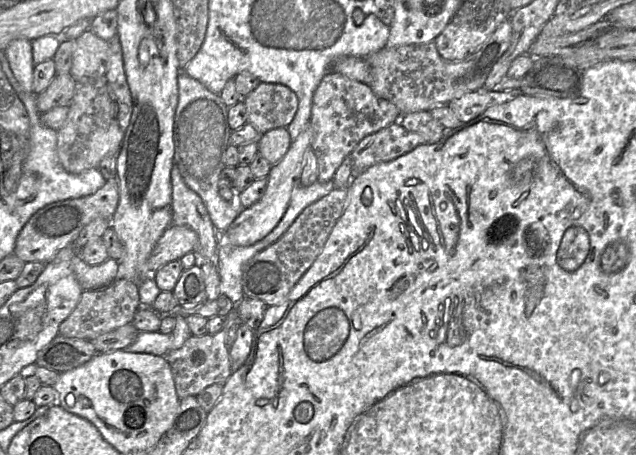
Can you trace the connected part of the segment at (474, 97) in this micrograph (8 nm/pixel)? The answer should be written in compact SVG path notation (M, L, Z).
M481 88L477 91L464 94L452 100L448 107L454 112L462 123L468 123L493 106L504 104L523 94L520 89L508 91L487 90Z

